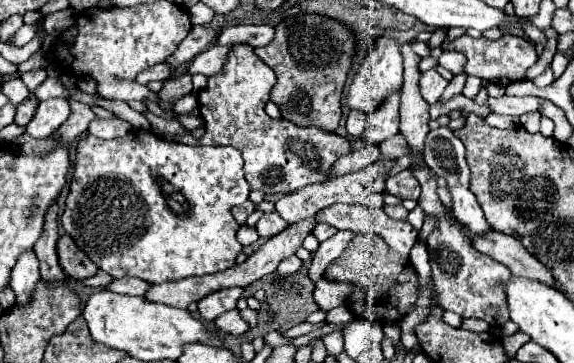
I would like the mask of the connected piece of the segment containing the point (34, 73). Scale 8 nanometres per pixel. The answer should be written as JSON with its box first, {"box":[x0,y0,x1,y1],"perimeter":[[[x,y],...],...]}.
{"box":[21,68,47,91],"perimeter":[[[45,68],[34,69],[21,75],[22,81],[27,85],[27,87],[29,87],[29,89],[31,89],[31,91],[36,89],[39,83],[43,83],[45,77],[47,77]]]}

